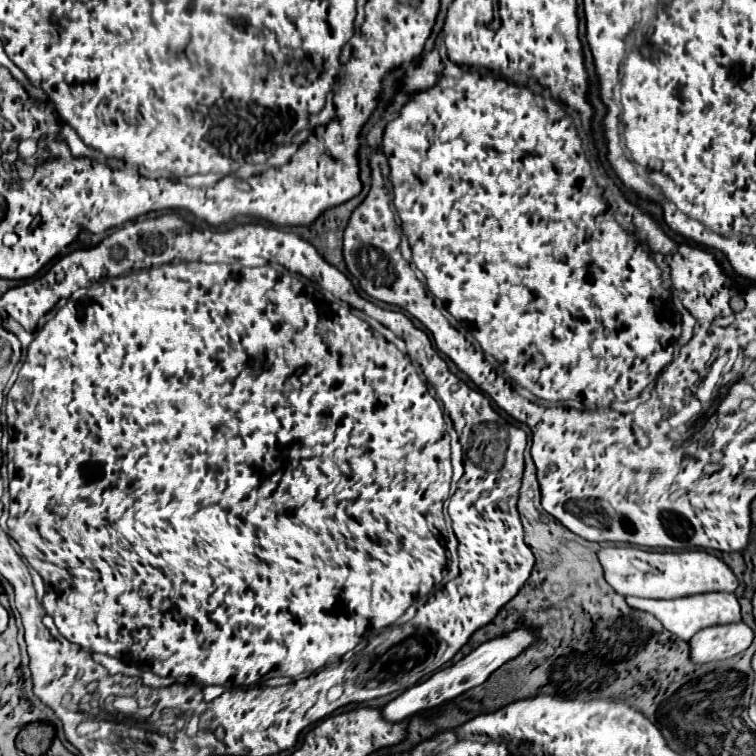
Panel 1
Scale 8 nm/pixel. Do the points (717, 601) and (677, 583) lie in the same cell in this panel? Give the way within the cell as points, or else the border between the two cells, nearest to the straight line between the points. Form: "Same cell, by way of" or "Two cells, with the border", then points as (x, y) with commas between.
Two cells, with the border (625, 597), (635, 596), (647, 599), (671, 600), (674, 598), (683, 598), (686, 596), (690, 597), (698, 594), (707, 594), (708, 592), (734, 593)

